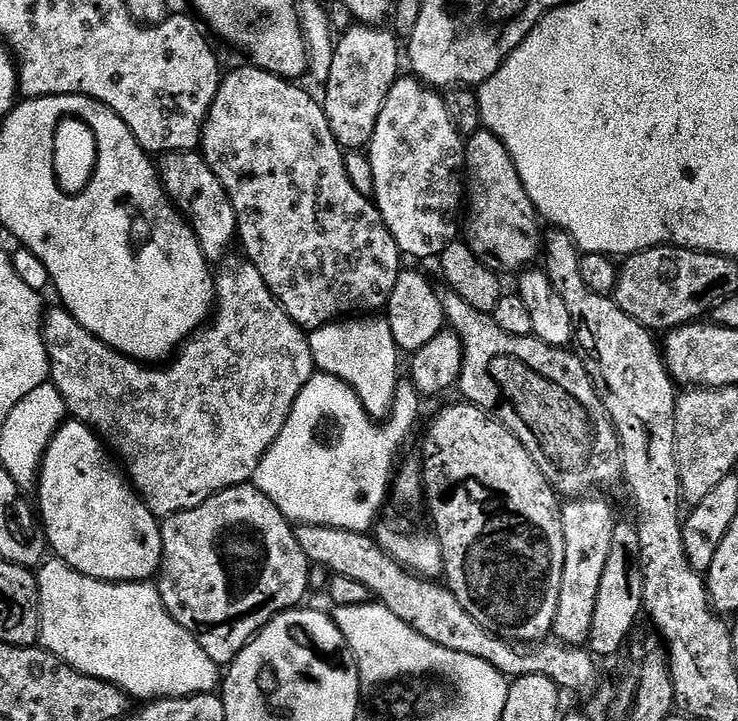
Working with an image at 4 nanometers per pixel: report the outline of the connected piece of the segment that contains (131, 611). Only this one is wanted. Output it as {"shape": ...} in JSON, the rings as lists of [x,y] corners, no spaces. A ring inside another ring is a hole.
{"shape":[[[59,558],[45,559],[38,569],[36,581],[40,591],[39,643],[59,660],[65,660],[74,670],[117,684],[123,692],[131,693],[132,688],[136,688],[144,702],[157,698],[212,694],[221,687],[221,665],[213,662],[210,654],[206,654],[206,650],[202,650],[195,638],[166,610],[155,583],[95,580],[74,570]],[[68,580],[80,584],[80,597],[76,600],[80,628],[76,624],[64,624],[64,615],[68,612]]]}

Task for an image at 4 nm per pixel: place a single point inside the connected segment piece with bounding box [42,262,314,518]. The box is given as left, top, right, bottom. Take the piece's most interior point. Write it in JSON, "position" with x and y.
{"position":[186,432]}

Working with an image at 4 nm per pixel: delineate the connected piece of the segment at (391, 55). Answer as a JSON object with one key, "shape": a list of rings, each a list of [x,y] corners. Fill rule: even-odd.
{"shape":[[[353,26],[337,40],[340,41],[328,64],[328,85],[322,95],[324,113],[341,149],[360,150],[372,139],[378,114],[382,114],[382,106],[401,75],[402,48],[396,45],[397,37],[384,26]]]}

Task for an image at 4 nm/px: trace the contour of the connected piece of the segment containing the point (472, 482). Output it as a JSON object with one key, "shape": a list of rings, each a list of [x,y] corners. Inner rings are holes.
{"shape":[[[467,402],[459,403],[442,409],[433,418],[432,429],[424,436],[422,496],[425,501],[428,499],[428,508],[432,511],[432,524],[436,527],[434,535],[440,542],[442,562],[444,563],[443,579],[454,597],[462,604],[462,609],[466,610],[466,613],[470,614],[475,622],[478,622],[478,626],[486,631],[503,638],[517,636],[520,640],[543,641],[552,632],[552,623],[558,610],[558,594],[562,590],[562,566],[566,558],[566,546],[564,545],[562,518],[560,517],[561,497],[546,478],[546,474],[542,474],[542,470],[538,470],[538,466],[534,462],[534,458],[530,458],[526,446],[522,446],[522,442],[518,442],[518,438],[514,438],[514,434],[510,434],[510,430],[506,430],[499,420],[489,416],[481,408],[475,408],[473,404]]]}

